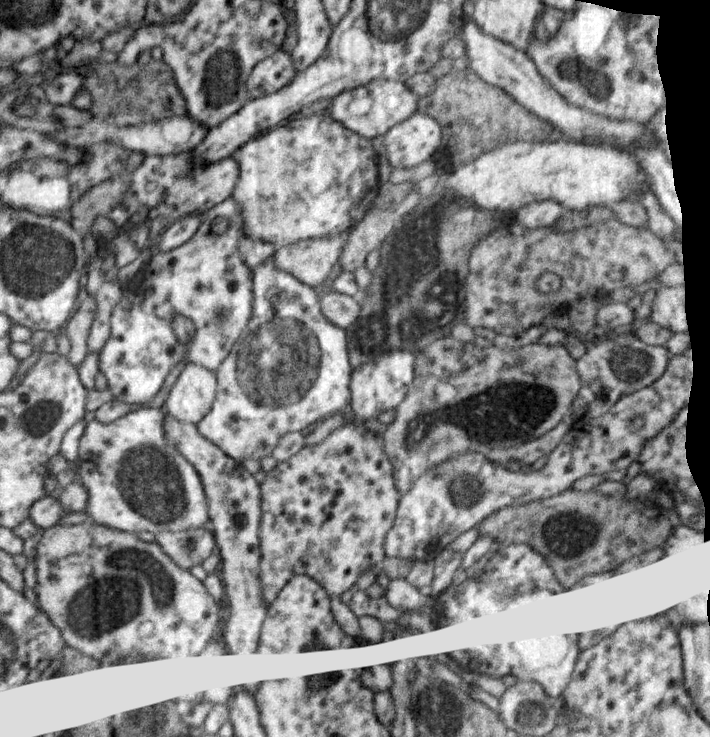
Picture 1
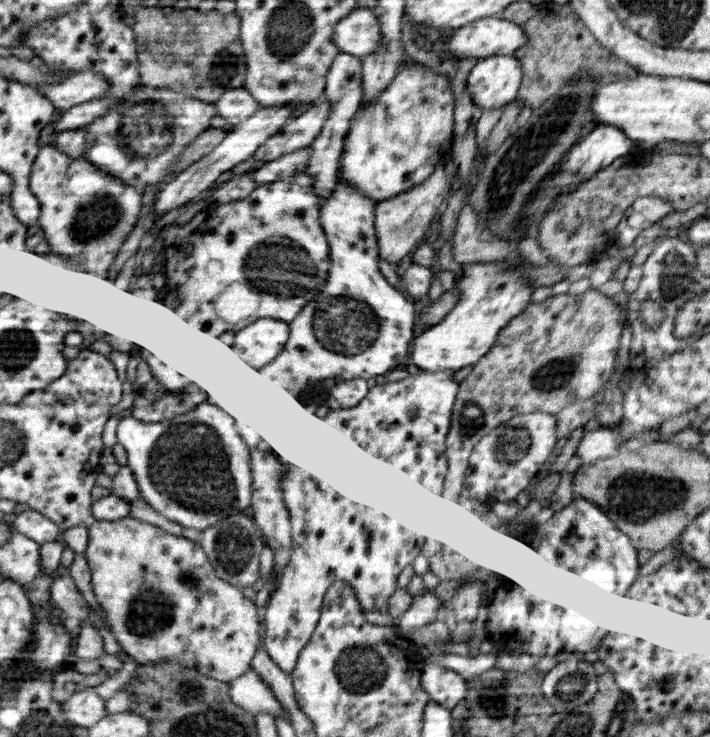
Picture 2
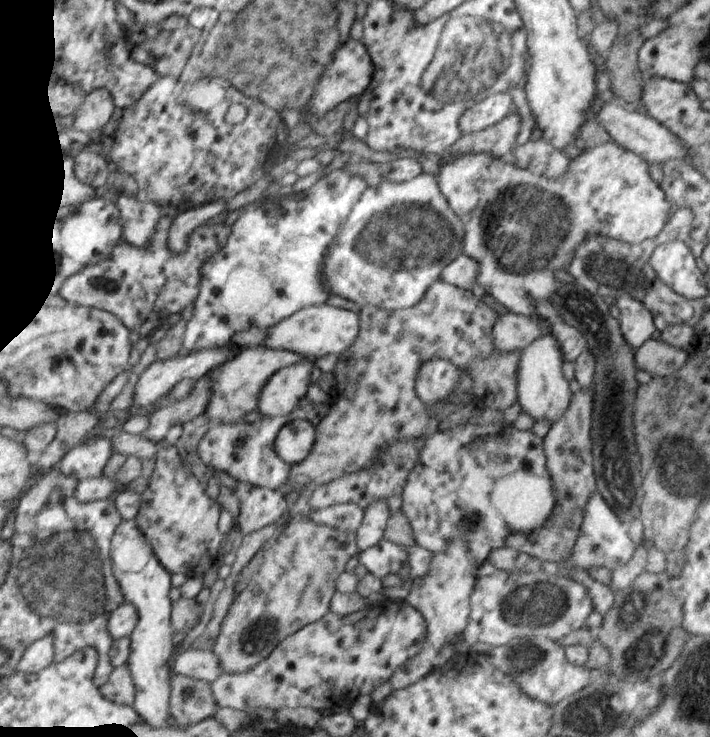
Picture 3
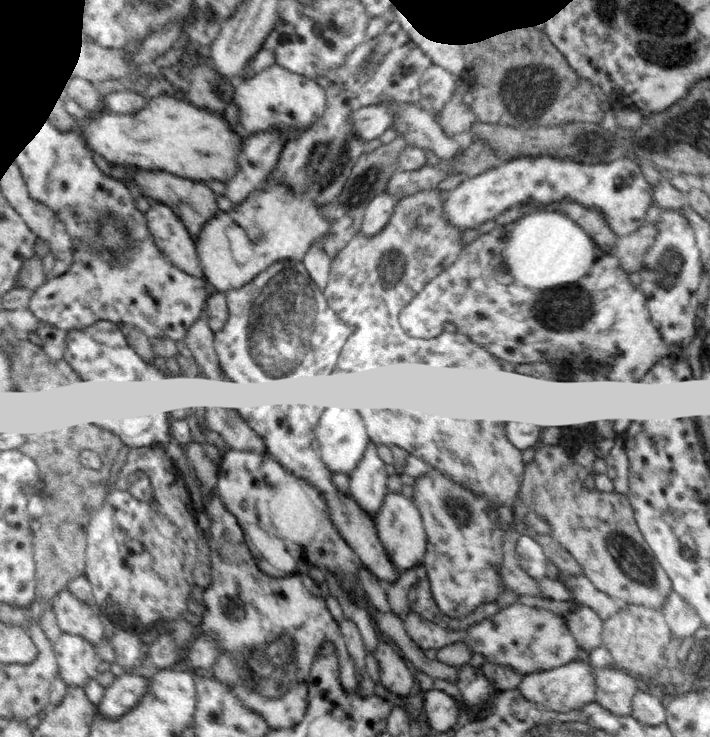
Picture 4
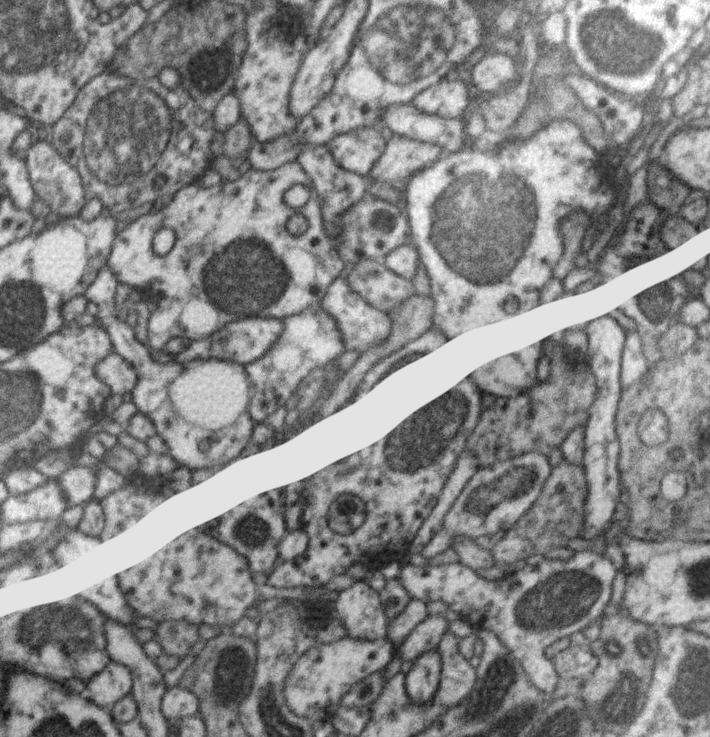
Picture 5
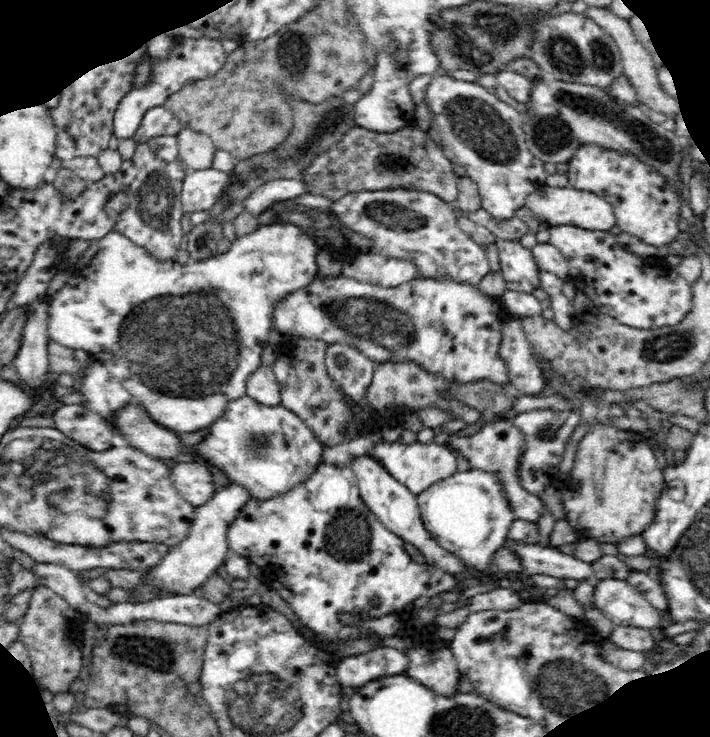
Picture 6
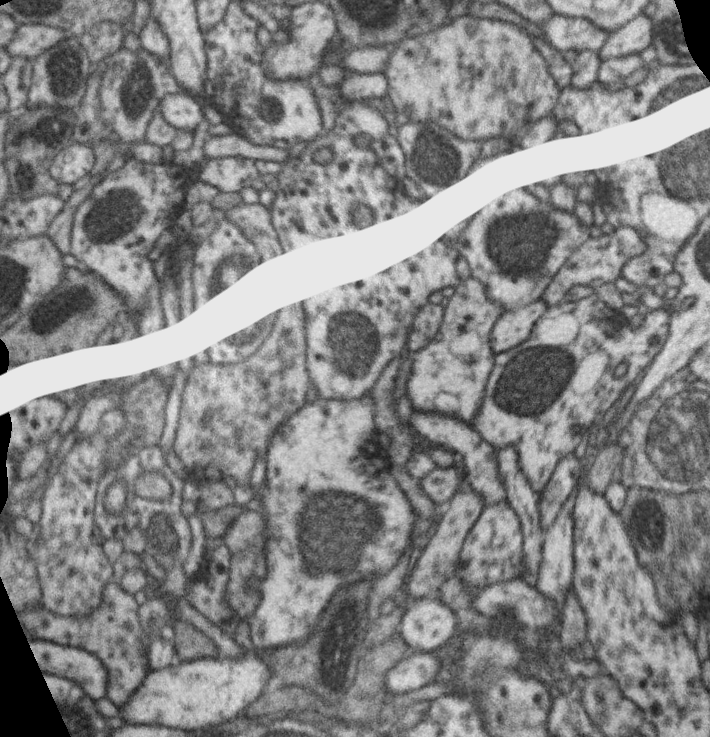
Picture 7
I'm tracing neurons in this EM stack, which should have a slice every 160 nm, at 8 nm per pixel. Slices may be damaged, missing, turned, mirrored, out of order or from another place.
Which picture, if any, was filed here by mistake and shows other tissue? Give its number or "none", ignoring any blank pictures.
none

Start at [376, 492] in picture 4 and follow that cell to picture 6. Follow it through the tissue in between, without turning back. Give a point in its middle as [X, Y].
[466, 513]

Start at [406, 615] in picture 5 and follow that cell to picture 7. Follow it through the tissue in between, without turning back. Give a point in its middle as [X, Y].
[230, 144]

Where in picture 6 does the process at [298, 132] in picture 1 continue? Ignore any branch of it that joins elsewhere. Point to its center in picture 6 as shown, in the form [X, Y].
[195, 486]

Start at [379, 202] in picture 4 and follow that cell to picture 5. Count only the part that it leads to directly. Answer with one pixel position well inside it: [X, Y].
[363, 510]

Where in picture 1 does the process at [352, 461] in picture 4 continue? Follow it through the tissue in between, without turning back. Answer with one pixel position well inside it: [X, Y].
[193, 396]

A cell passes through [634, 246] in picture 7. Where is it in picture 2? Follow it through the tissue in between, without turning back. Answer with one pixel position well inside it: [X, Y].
[173, 404]

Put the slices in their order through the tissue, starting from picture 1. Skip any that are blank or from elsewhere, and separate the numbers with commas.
1, 2, 7, 5, 6, 3, 4

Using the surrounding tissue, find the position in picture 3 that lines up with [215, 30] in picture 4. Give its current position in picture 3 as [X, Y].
[685, 133]

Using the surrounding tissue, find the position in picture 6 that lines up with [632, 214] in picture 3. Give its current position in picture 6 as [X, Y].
[106, 266]

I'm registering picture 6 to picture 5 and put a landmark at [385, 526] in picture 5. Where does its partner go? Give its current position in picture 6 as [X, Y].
[477, 308]

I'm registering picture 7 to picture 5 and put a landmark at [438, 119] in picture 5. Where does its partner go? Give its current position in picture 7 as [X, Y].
[428, 608]

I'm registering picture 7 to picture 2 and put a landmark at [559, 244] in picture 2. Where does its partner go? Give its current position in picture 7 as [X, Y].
[273, 523]

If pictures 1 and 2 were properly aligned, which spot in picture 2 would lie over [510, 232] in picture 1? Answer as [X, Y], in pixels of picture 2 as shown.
[584, 165]

